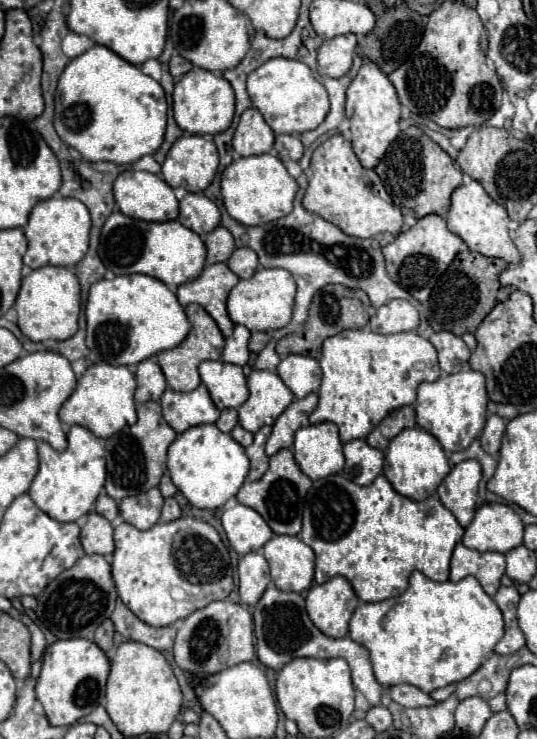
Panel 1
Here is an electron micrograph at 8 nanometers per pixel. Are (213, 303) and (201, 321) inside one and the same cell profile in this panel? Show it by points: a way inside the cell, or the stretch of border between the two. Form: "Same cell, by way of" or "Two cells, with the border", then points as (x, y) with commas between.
Two cells, with the border (185, 308), (189, 304), (201, 305), (218, 324), (225, 338)

